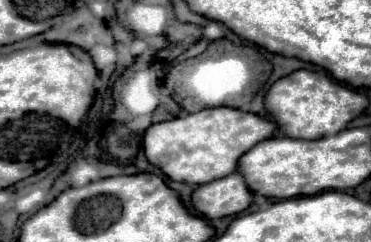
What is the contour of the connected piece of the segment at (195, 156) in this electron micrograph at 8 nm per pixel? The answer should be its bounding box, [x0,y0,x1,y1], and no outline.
[144,108,278,184]

